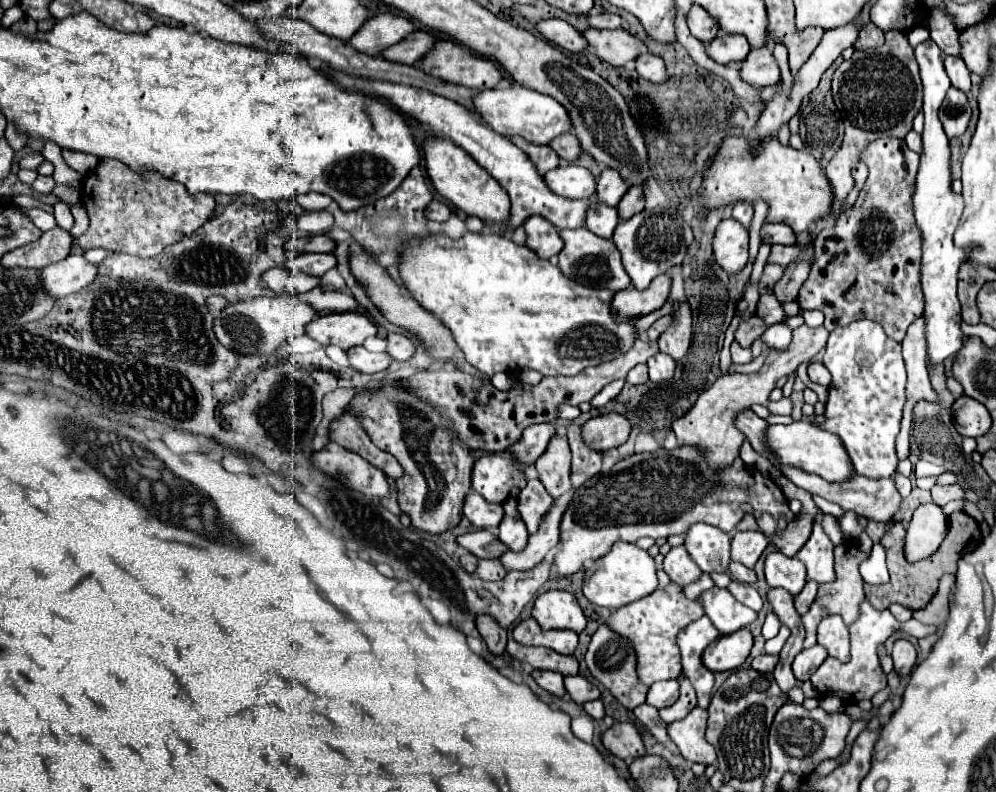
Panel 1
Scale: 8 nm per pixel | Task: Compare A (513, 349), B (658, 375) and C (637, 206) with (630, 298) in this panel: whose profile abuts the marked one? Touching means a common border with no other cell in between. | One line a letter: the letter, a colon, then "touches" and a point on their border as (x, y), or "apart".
A: touches (613, 314)
B: apart
C: apart

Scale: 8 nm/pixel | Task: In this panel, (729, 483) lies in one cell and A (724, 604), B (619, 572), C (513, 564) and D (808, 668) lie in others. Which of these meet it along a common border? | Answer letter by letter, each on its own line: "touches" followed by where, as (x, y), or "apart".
A: apart
B: touches (608, 551)
C: touches (559, 524)
D: apart

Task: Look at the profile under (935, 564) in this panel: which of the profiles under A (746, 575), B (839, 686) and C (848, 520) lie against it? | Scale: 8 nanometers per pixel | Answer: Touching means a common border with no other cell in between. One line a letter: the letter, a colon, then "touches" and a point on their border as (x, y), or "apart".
A: apart
B: touches (874, 606)
C: apart

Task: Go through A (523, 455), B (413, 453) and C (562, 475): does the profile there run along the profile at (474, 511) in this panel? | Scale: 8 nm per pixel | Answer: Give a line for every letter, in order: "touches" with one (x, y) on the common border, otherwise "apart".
A: apart
B: touches (464, 501)
C: apart

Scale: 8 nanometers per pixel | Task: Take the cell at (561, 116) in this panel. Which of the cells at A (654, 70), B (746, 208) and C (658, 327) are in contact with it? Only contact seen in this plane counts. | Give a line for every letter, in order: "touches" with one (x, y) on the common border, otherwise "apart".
A: apart
B: apart
C: apart

